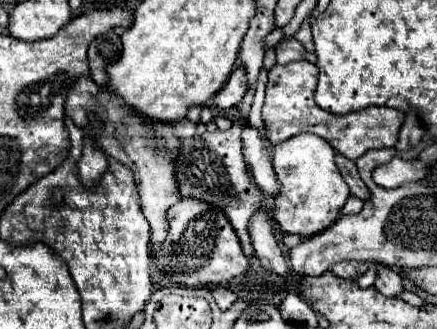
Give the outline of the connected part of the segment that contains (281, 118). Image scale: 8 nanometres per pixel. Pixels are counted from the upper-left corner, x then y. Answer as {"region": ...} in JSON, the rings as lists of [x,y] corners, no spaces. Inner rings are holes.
{"region":[[[307,60],[289,62],[285,66],[275,64],[271,68],[269,82],[267,82],[267,96],[263,104],[263,122],[267,124],[269,140],[273,146],[301,132],[313,132],[317,136],[323,136],[345,158],[357,160],[359,156],[363,156],[363,152],[371,148],[381,150],[381,148],[393,148],[397,144],[399,130],[405,118],[401,110],[371,106],[361,112],[331,114],[315,104],[317,76],[319,76],[317,66]]]}

